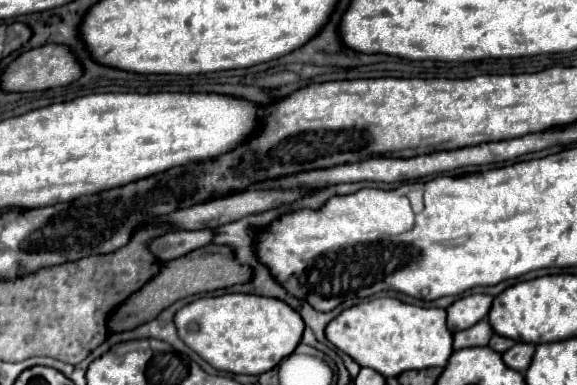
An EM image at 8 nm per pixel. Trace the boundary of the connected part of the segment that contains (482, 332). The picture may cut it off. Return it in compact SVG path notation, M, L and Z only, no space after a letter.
M482 319L482 321L478 321L476 325L472 325L470 329L464 329L464 331L454 333L454 349L488 345L492 333L494 333L494 331L492 331L488 319Z

